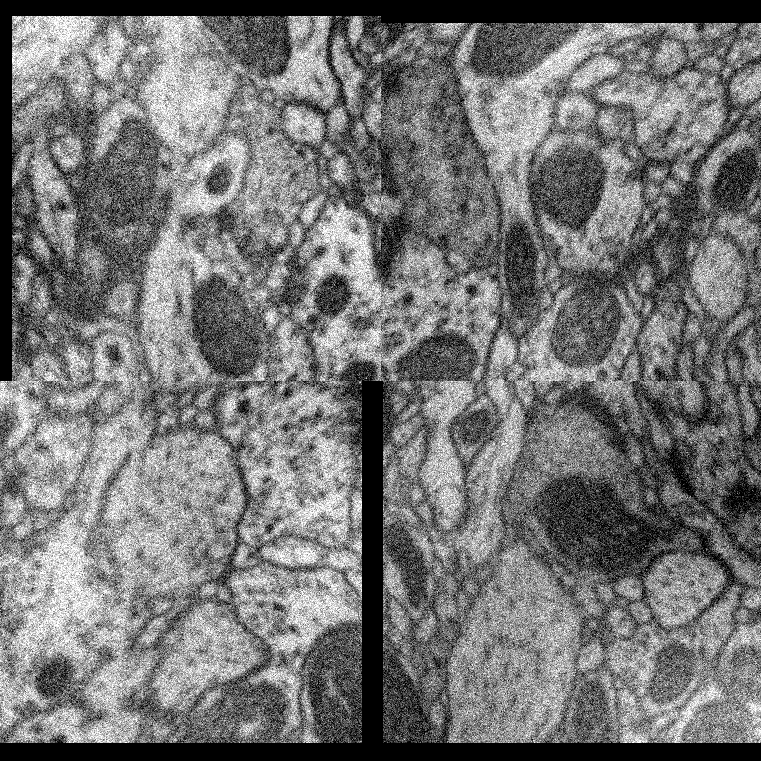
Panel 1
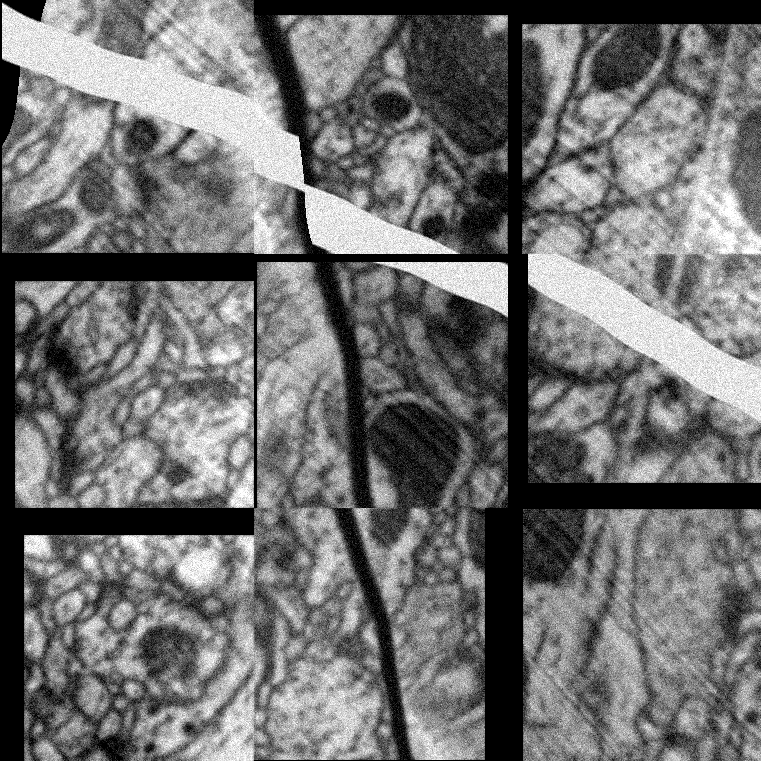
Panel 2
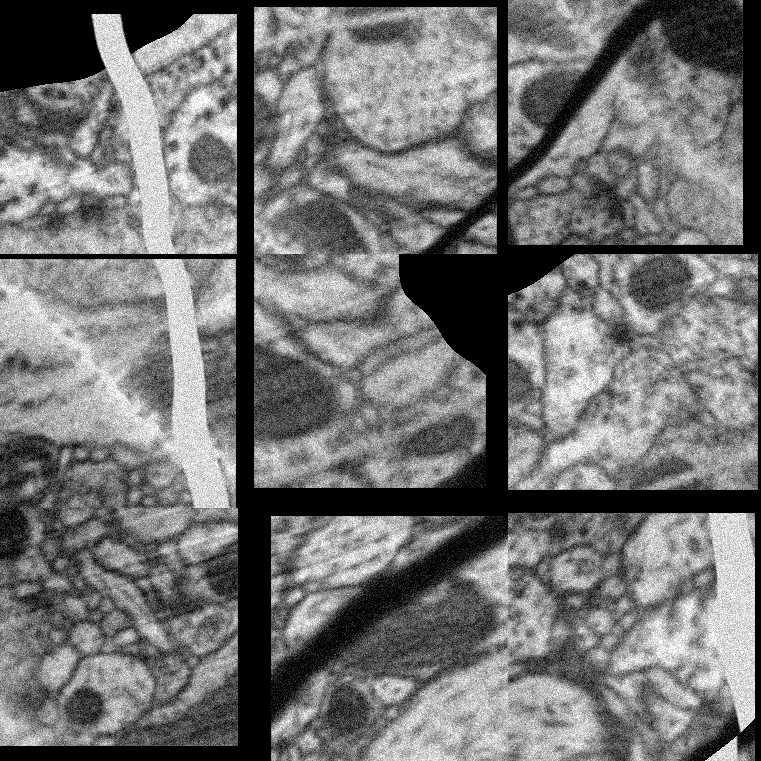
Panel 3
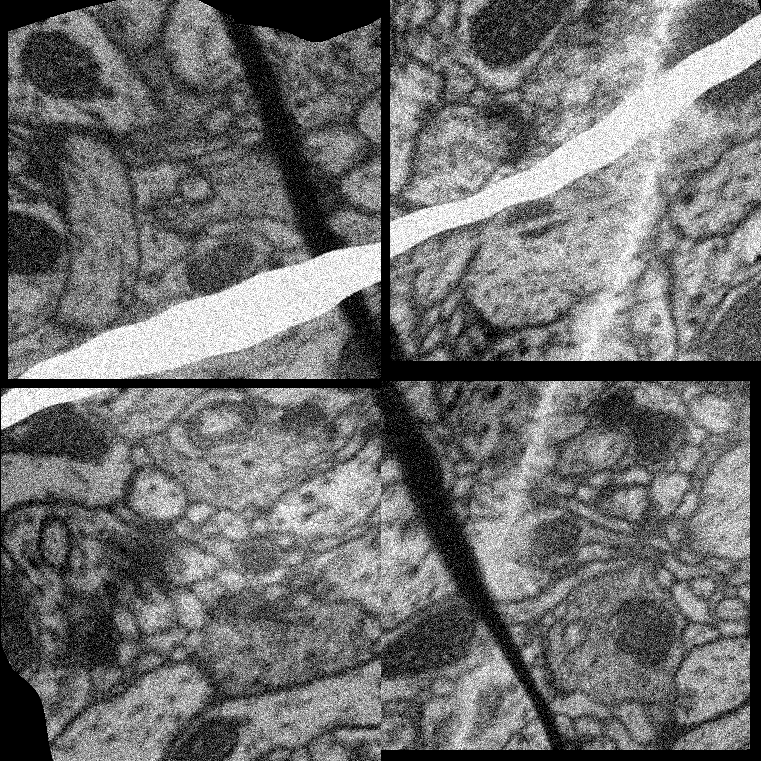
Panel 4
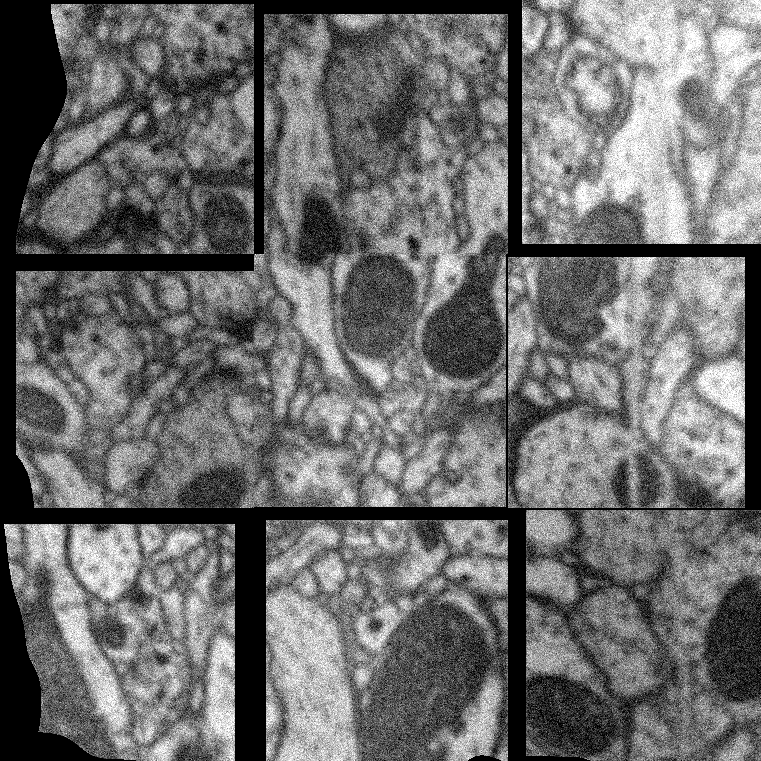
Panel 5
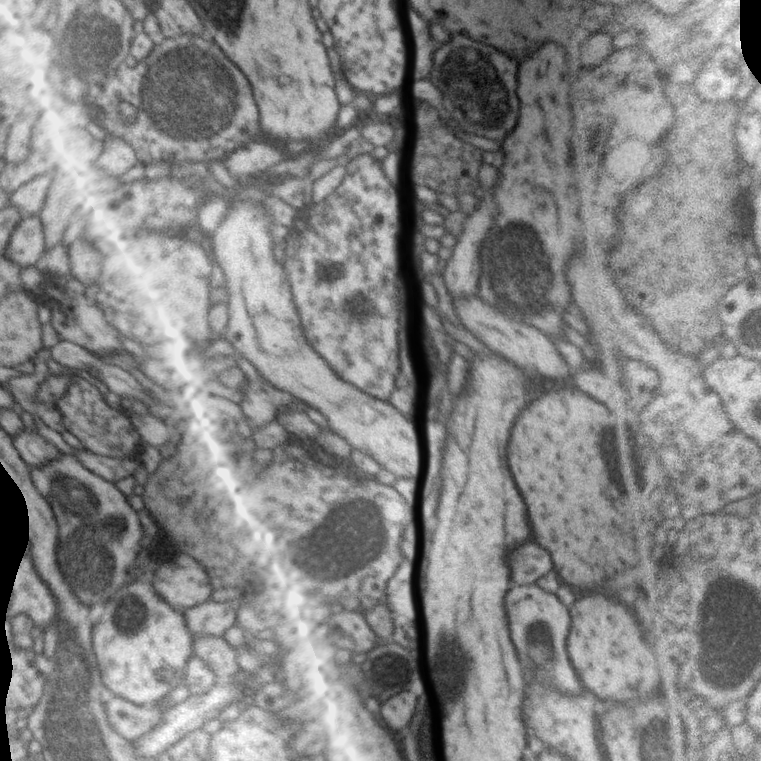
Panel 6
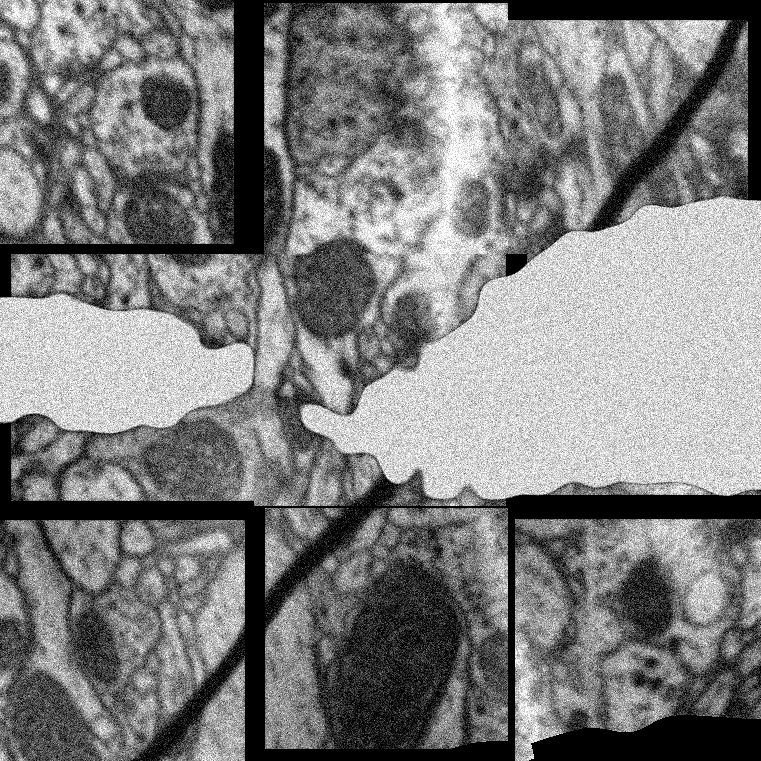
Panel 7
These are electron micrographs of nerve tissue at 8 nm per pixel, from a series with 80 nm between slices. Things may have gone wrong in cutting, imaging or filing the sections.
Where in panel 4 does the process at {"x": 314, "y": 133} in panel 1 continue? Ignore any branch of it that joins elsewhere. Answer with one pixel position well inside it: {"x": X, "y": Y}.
{"x": 157, "y": 492}

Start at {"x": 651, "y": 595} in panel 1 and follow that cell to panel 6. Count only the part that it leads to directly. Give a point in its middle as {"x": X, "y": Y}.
{"x": 141, "y": 641}

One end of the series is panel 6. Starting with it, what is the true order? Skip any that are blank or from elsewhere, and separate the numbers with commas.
6, 3, 2, 5, 4, 7, 1

